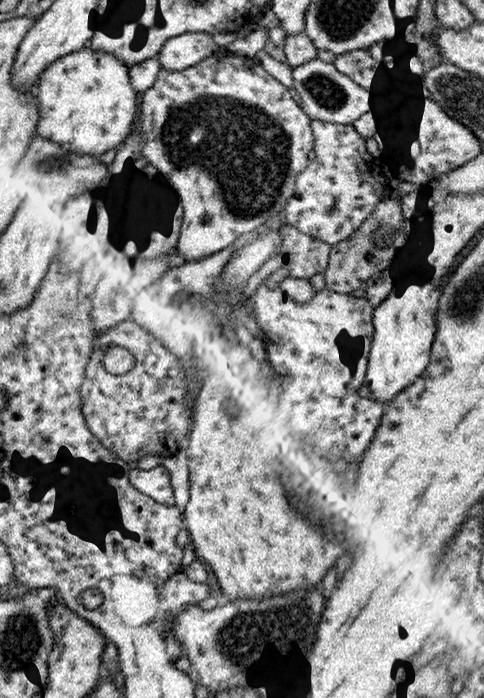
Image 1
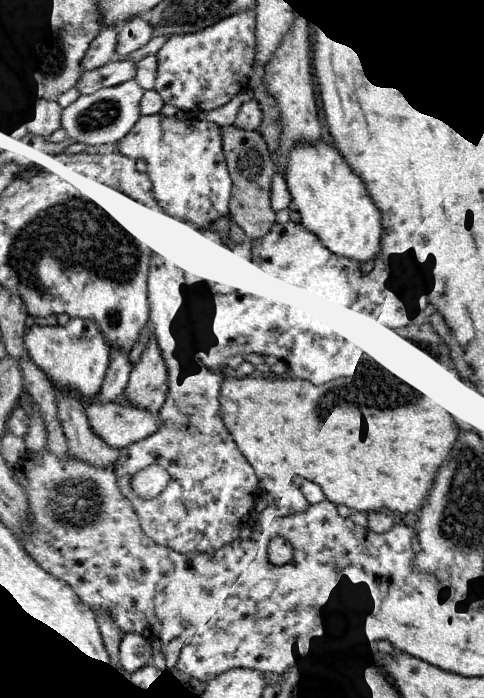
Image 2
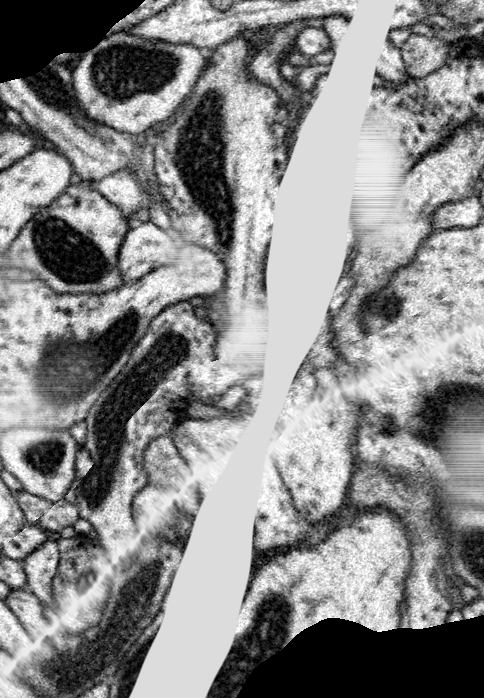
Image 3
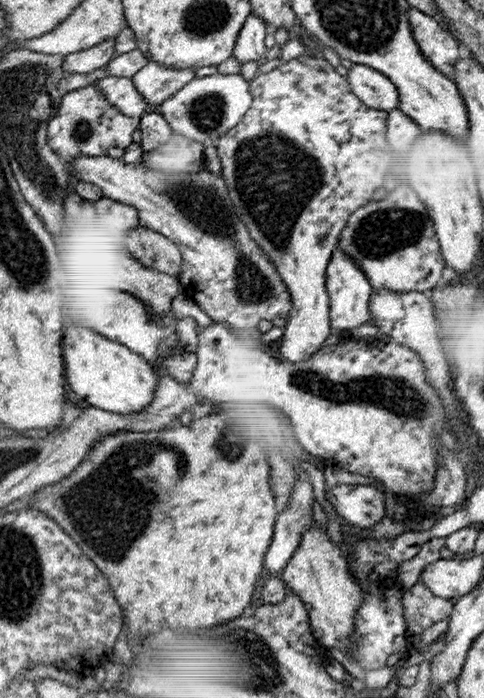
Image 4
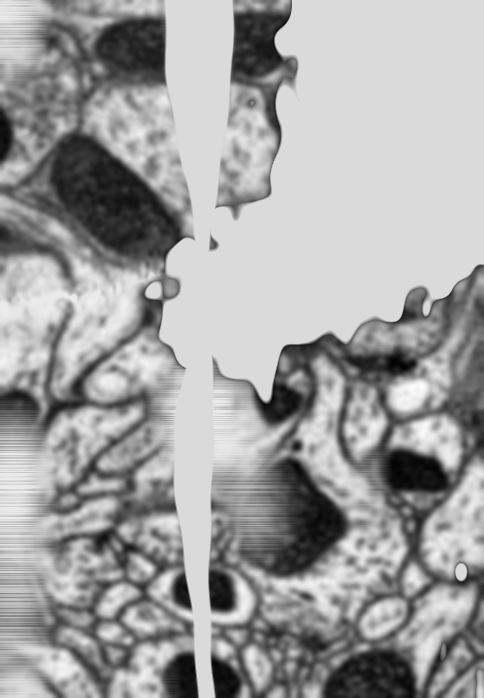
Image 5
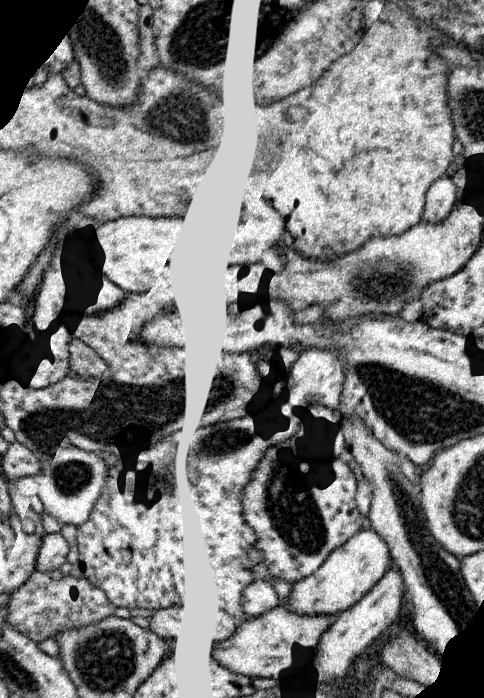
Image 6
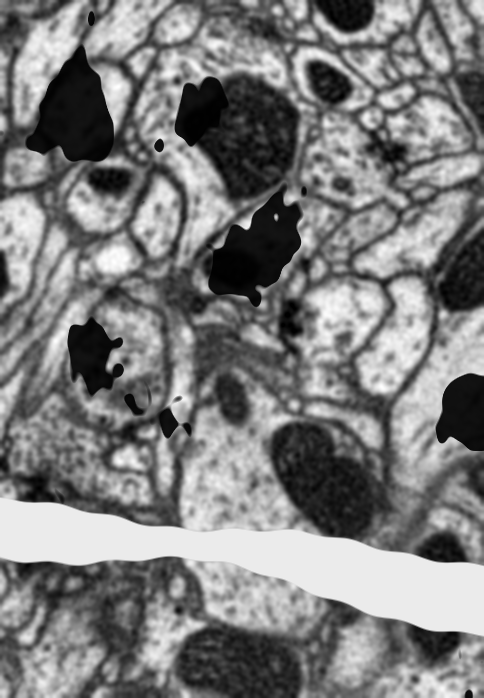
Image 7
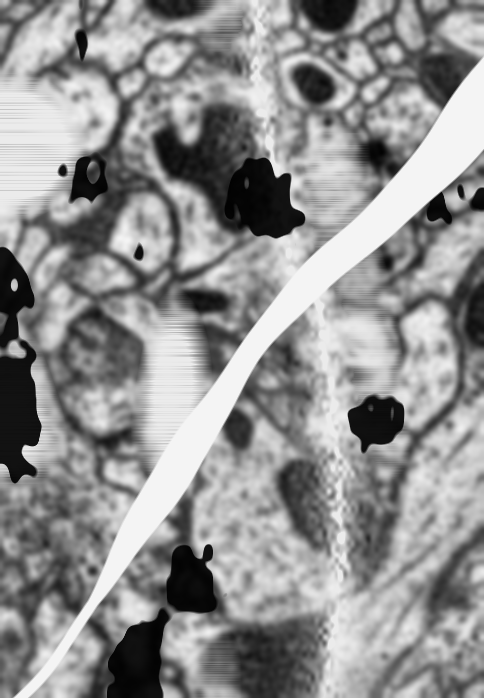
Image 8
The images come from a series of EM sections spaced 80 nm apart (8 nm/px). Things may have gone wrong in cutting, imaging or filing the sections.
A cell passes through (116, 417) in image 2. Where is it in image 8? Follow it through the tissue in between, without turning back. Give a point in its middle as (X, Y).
(134, 312)

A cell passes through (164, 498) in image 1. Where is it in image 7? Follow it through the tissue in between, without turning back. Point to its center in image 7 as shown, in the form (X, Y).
(131, 456)

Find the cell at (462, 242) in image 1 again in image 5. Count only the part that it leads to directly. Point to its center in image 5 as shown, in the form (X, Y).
(74, 435)

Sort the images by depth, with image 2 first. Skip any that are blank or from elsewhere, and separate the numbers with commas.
2, 1, 8, 7, 5, 4, 3, 6

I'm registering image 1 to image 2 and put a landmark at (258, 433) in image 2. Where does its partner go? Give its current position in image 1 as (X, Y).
(222, 414)

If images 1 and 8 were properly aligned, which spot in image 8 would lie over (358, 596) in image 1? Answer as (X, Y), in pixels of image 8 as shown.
(365, 596)

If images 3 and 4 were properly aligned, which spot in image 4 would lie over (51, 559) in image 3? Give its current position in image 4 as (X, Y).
(120, 110)

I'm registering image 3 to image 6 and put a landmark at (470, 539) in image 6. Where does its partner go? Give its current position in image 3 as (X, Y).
(93, 66)

